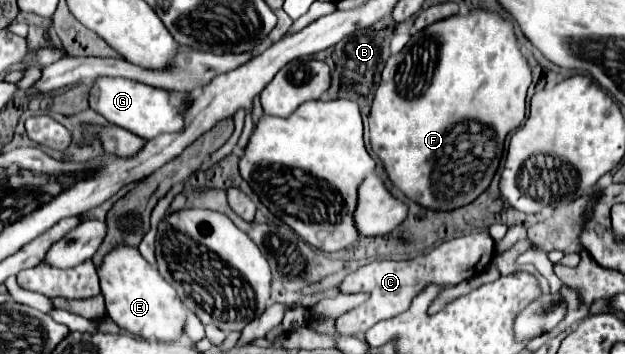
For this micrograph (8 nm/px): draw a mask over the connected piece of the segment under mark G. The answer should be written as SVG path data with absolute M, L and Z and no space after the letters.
M97 78L89 94L89 106L107 122L121 126L145 140L163 132L179 132L183 128L183 114L169 104L167 90L127 78Z

